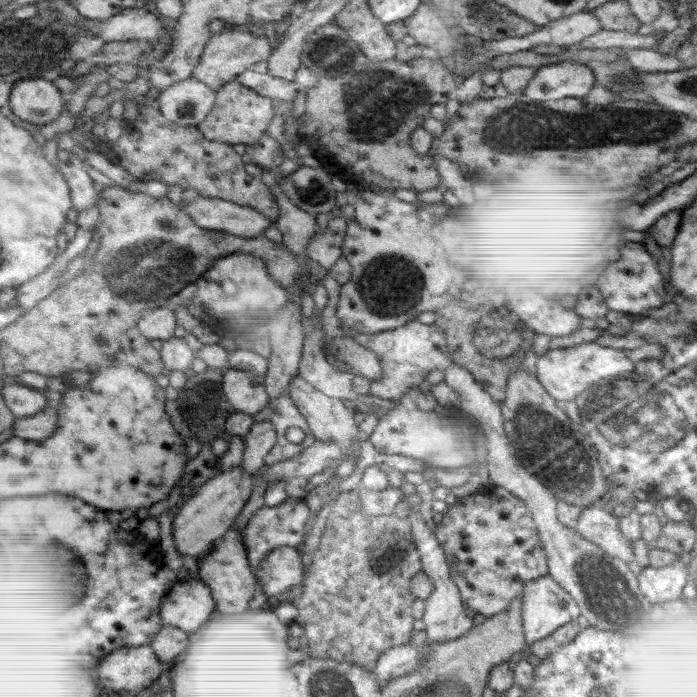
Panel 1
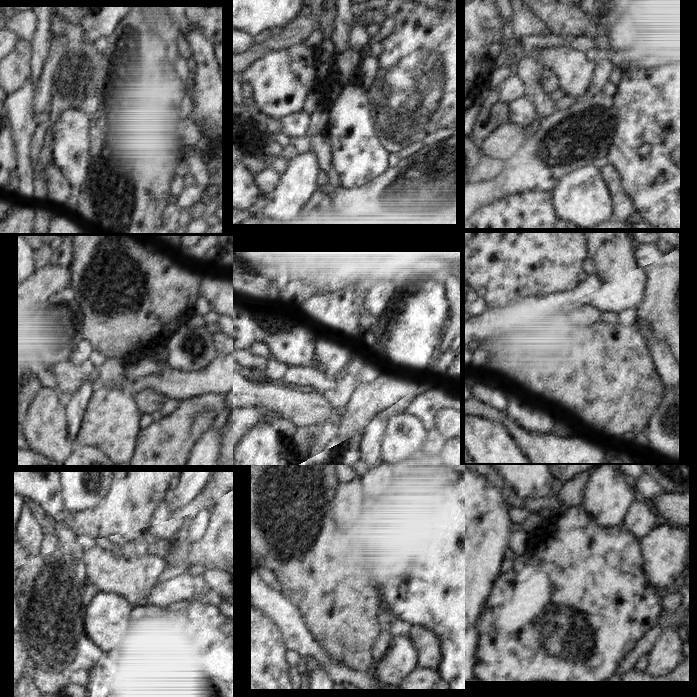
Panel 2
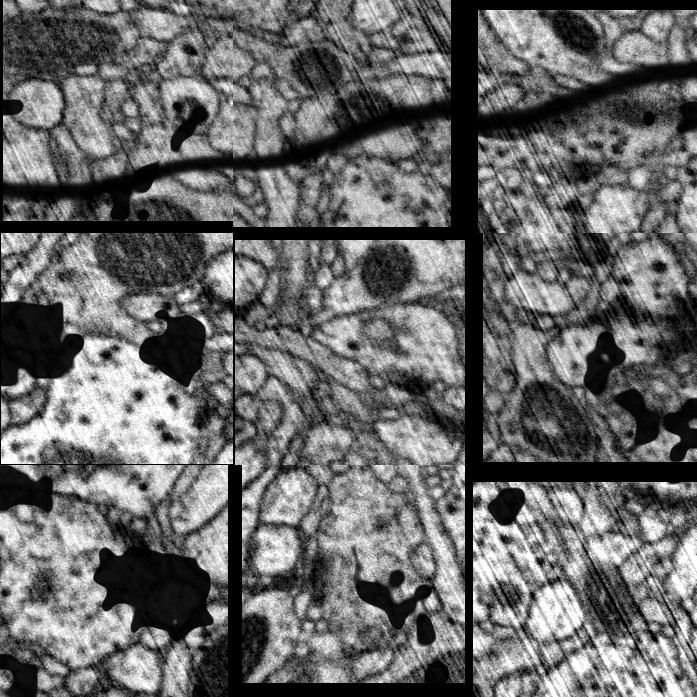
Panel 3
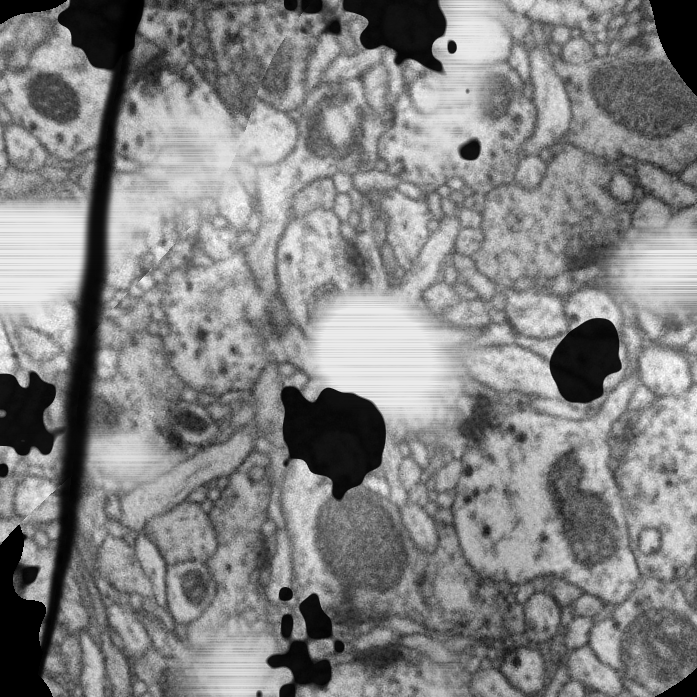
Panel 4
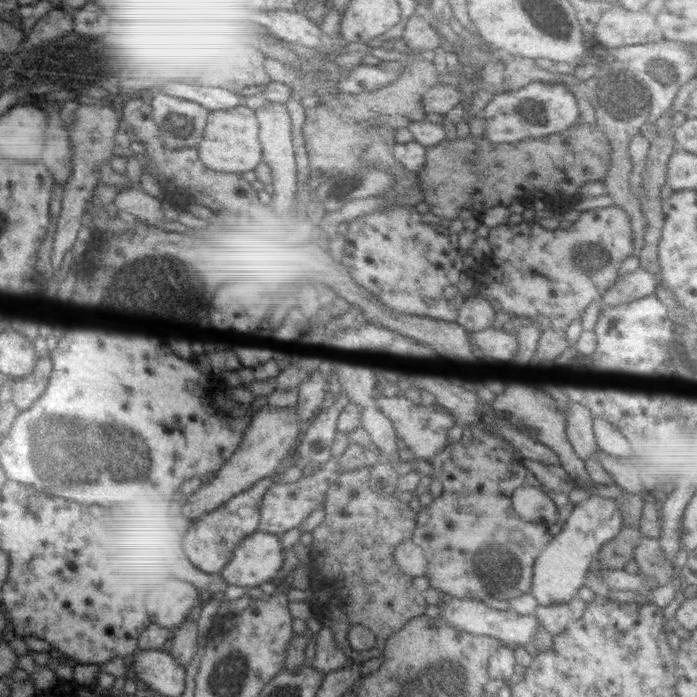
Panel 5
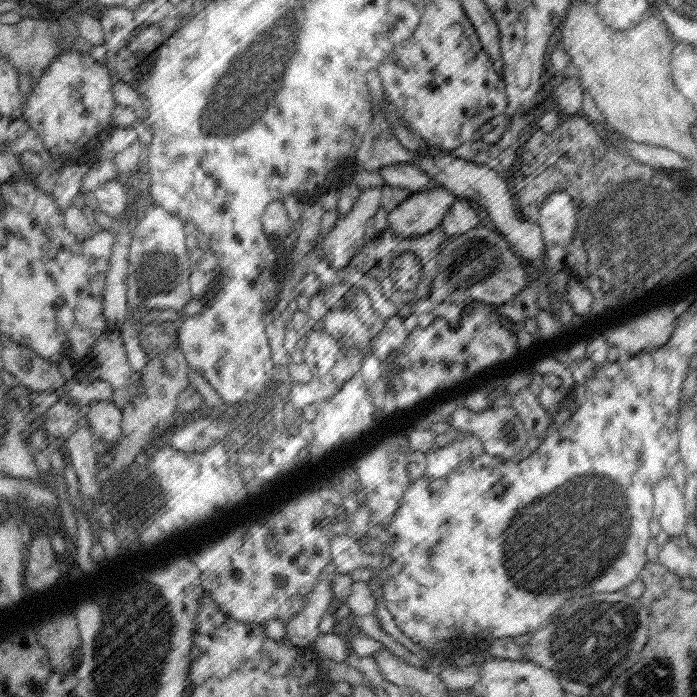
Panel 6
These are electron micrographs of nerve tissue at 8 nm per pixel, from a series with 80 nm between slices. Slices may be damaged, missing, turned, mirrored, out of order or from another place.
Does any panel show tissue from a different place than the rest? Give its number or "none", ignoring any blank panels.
6

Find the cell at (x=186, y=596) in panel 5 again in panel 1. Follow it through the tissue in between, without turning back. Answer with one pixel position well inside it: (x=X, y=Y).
(x=188, y=606)

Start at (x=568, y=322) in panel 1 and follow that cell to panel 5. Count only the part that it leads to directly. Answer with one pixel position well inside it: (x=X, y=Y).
(x=497, y=343)

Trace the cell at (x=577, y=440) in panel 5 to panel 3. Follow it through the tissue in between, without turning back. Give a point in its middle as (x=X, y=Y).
(x=596, y=521)

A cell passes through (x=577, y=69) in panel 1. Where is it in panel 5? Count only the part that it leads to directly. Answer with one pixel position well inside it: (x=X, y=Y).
(x=539, y=110)

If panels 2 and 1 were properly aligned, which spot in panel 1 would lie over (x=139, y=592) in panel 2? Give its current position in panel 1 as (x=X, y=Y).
(x=65, y=133)

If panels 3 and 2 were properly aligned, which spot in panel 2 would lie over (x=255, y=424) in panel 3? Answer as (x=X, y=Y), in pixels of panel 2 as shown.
(x=449, y=431)

